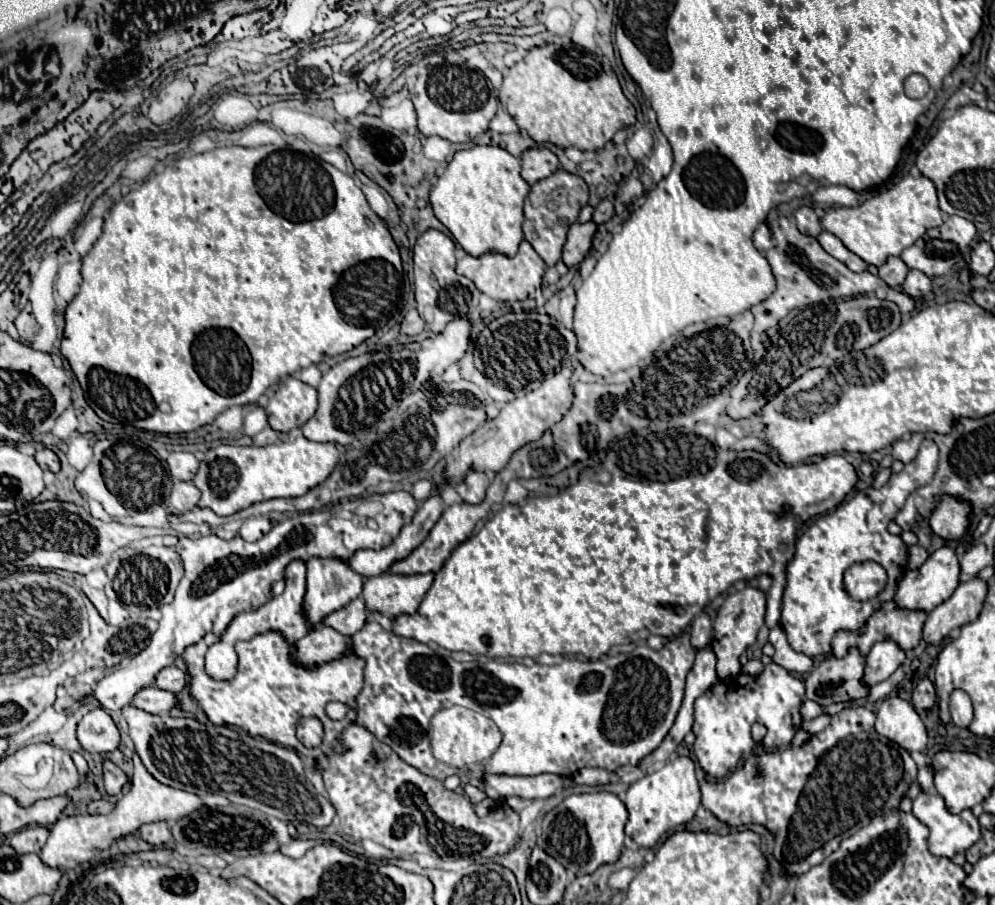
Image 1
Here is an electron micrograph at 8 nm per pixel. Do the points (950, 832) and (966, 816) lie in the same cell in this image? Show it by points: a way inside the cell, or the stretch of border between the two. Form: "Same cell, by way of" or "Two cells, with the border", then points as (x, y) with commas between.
Same cell, by way of (974, 835), (976, 827)

